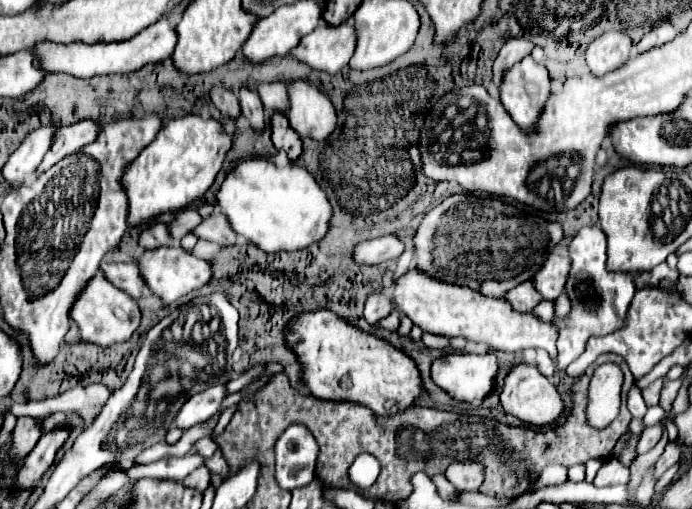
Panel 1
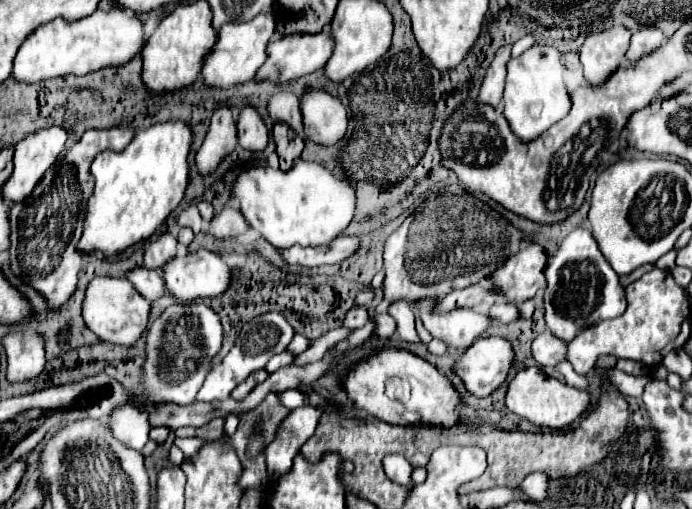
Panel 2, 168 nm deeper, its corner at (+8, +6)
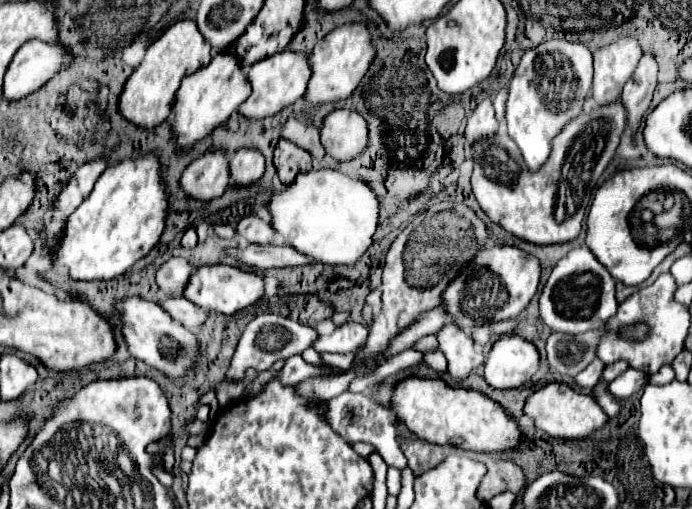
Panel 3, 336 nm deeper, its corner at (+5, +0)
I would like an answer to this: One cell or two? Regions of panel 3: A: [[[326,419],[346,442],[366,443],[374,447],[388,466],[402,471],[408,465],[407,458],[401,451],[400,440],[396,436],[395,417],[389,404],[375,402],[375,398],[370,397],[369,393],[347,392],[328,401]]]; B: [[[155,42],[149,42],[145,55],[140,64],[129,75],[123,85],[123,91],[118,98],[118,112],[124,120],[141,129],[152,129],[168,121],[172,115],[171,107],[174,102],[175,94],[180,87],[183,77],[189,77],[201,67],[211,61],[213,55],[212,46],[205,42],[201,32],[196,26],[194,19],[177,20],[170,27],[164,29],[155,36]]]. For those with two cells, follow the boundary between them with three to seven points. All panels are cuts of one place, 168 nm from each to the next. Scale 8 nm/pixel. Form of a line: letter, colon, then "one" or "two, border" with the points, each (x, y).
A: one
B: one

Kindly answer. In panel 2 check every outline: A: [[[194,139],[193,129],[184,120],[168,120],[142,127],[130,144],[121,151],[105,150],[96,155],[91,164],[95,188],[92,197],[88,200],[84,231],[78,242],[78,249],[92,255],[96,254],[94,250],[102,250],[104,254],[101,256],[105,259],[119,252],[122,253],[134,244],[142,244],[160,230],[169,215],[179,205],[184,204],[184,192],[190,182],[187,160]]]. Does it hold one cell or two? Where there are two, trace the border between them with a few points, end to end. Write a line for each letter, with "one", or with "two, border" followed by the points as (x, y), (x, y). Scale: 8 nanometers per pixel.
A: one

